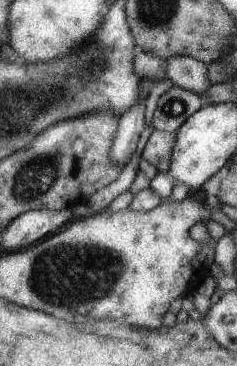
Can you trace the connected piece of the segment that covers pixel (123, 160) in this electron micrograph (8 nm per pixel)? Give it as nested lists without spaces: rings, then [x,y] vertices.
[[[150,78],[139,80],[139,99],[124,114],[120,115],[118,130],[111,146],[110,156],[114,162],[123,167],[129,162],[137,149],[137,141],[141,137],[145,125],[145,103],[154,85]]]

